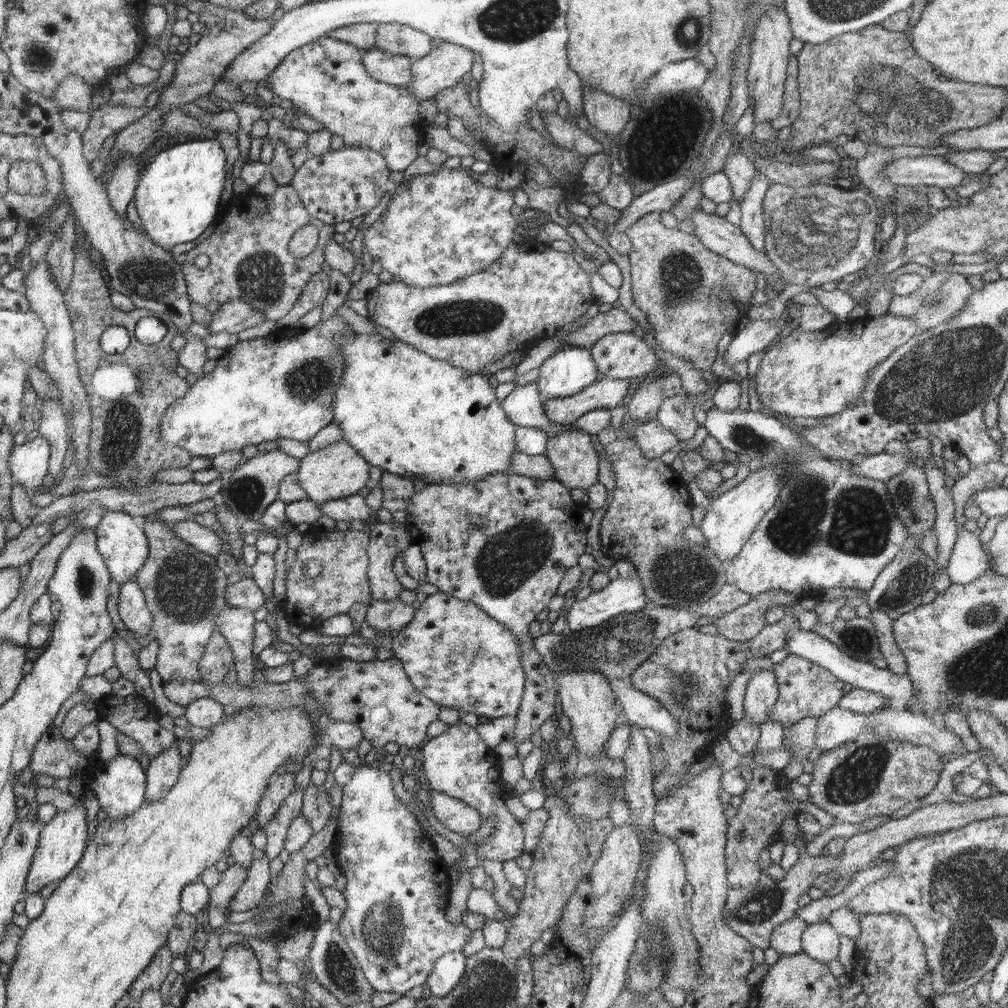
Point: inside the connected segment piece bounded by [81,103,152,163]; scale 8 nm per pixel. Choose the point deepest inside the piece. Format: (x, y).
(109, 119)

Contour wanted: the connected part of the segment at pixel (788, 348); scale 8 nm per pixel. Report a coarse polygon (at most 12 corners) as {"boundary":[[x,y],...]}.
{"boundary":[[865,316],[794,327],[756,372],[791,418],[854,408],[871,370],[921,330]]}

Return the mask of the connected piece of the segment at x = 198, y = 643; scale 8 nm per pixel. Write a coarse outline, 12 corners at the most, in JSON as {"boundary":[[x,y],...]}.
{"boundary":[[145,519],[149,558],[134,580],[165,683],[201,682],[227,608],[214,555]]}

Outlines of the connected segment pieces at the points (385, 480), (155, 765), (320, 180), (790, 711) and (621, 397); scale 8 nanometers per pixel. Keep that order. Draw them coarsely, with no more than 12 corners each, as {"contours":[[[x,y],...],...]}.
{"contours":[[[384,472],[381,508],[405,510],[416,491],[412,478]],[[178,747],[146,760],[145,800],[160,800],[185,764]],[[378,152],[310,156],[289,186],[328,225],[357,222],[386,194]],[[789,654],[773,666],[769,720],[819,718],[845,694],[826,668]],[[603,378],[572,397],[545,398],[554,424],[624,404],[632,380]]]}

